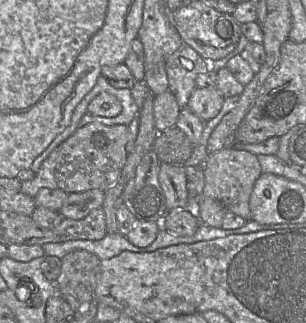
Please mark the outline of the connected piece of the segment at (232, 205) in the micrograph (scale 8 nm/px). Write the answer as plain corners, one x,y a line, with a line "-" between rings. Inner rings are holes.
225,147
211,155
203,167
205,185
202,195
218,200
228,211
246,221
251,219
249,200
256,180
262,174
256,155
233,147

